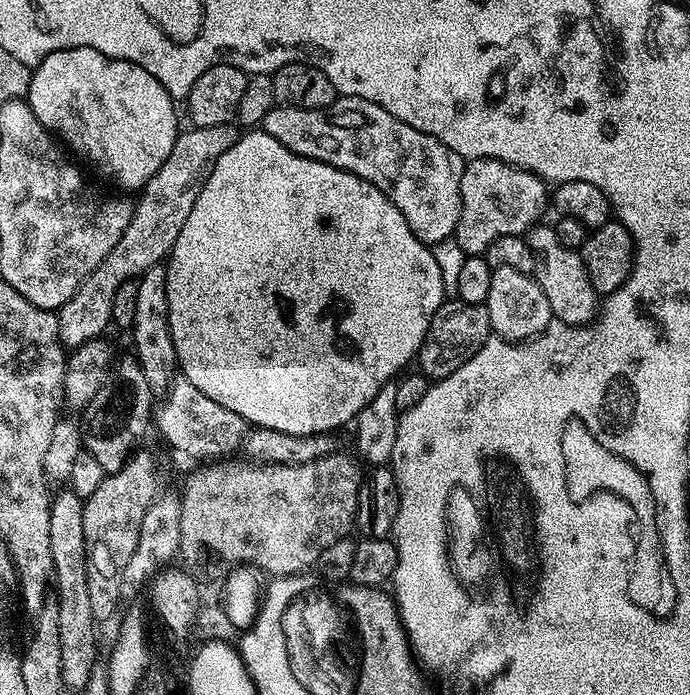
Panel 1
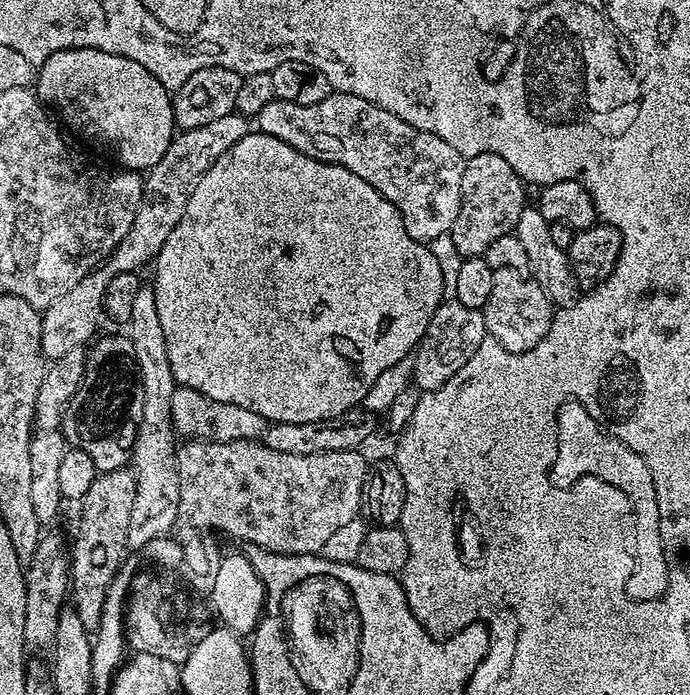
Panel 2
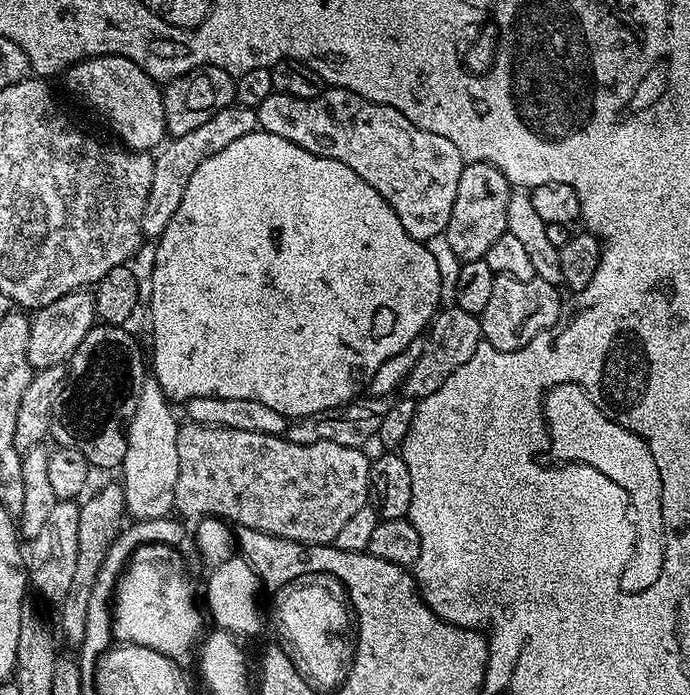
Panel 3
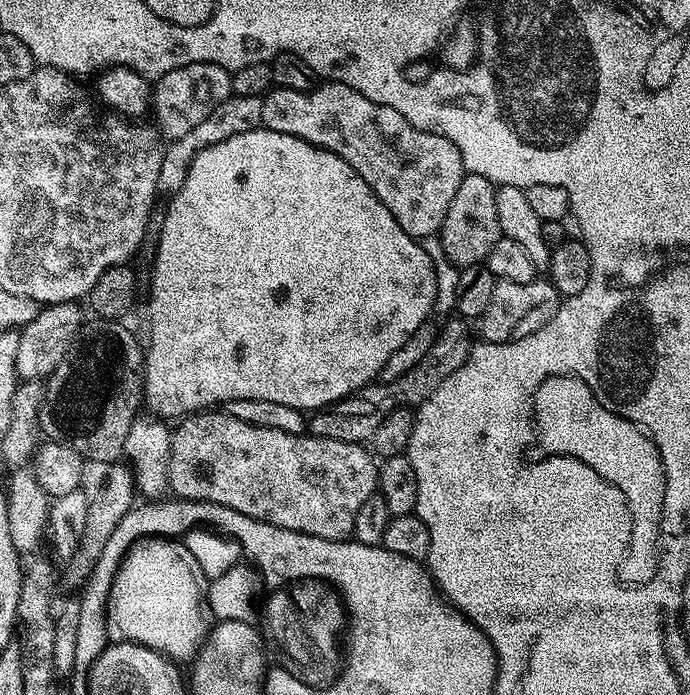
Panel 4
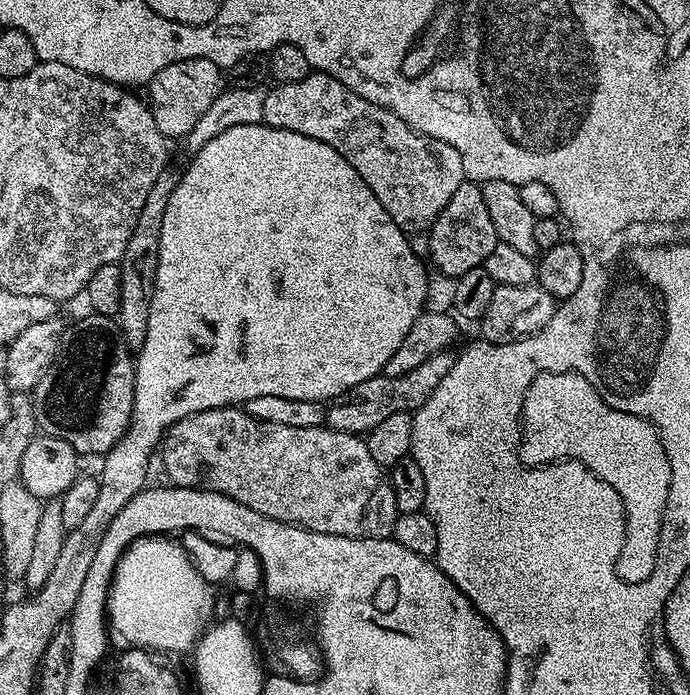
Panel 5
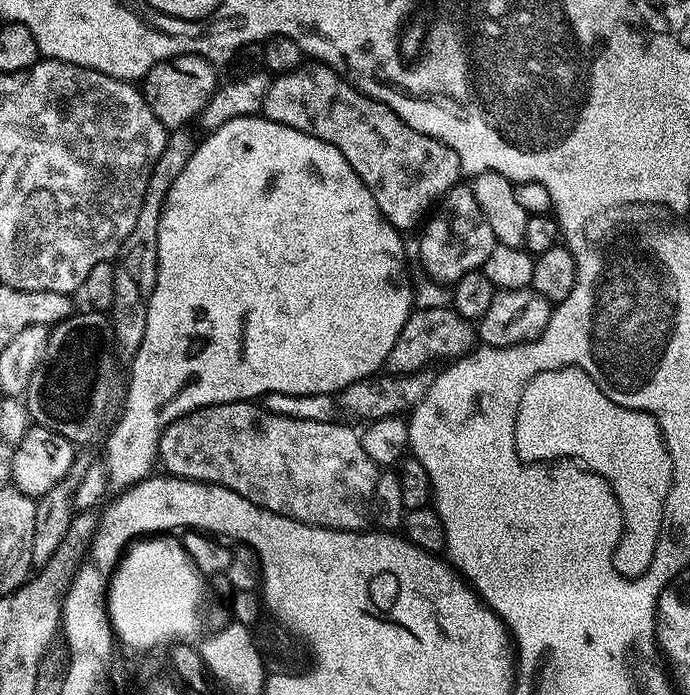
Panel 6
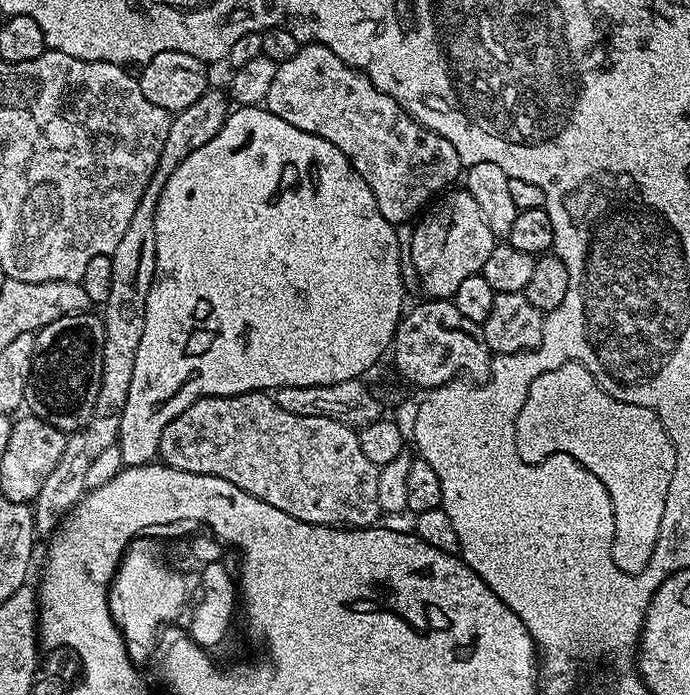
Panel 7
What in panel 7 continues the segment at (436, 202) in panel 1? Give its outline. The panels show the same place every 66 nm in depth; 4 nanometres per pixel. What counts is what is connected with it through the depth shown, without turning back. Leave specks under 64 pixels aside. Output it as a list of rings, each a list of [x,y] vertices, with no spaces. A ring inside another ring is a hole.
[[[301,43],[292,58],[277,64],[274,82],[270,86],[270,94],[266,94],[264,104],[269,112],[278,114],[282,122],[290,122],[290,126],[298,126],[298,130],[306,130],[338,146],[366,186],[370,186],[374,202],[378,202],[378,210],[382,210],[382,218],[394,226],[401,226],[408,219],[411,221],[429,201],[451,189],[455,185],[452,183],[461,179],[462,165],[458,150],[454,150],[454,146],[450,146],[450,142],[446,142],[446,138],[437,132],[423,128],[407,108],[390,98],[388,92],[376,87],[360,69],[351,68],[344,59],[338,58],[337,52],[330,50],[327,44]]]

